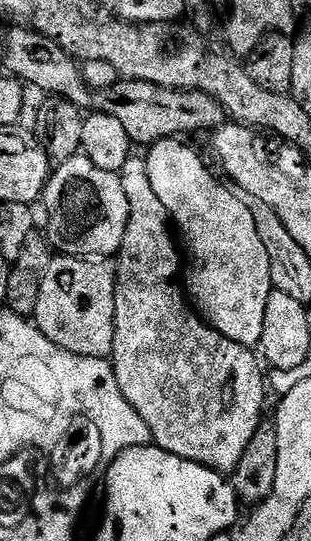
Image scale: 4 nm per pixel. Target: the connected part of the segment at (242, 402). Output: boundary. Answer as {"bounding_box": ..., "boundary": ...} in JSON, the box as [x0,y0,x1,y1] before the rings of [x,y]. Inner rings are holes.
{"bounding_box":[110,155,266,474],"boundary":[[[139,155],[129,157],[120,178],[130,203],[130,215],[124,242],[115,262],[116,314],[110,360],[118,387],[130,407],[142,415],[146,427],[150,427],[153,442],[160,448],[187,461],[215,469],[217,473],[231,474],[238,467],[238,459],[242,459],[242,451],[250,447],[250,439],[265,416],[266,373],[260,370],[261,358],[249,346],[223,337],[194,312],[182,288],[182,253],[166,207],[162,207],[162,199],[158,199],[158,195],[154,195],[154,187],[150,187],[147,160]]]}

